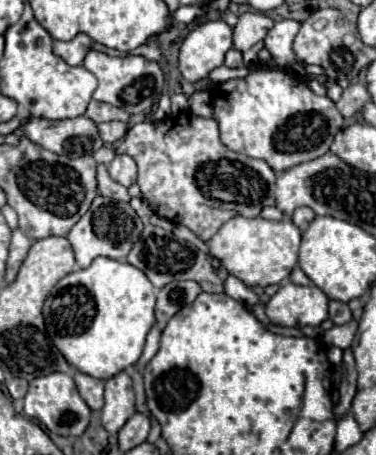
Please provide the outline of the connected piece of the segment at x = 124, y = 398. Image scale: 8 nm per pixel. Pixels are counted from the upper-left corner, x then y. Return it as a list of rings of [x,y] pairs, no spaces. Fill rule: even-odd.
[[[122,371],[106,381],[104,407],[102,407],[102,427],[108,433],[118,433],[132,415],[134,415],[132,379],[126,371]]]

